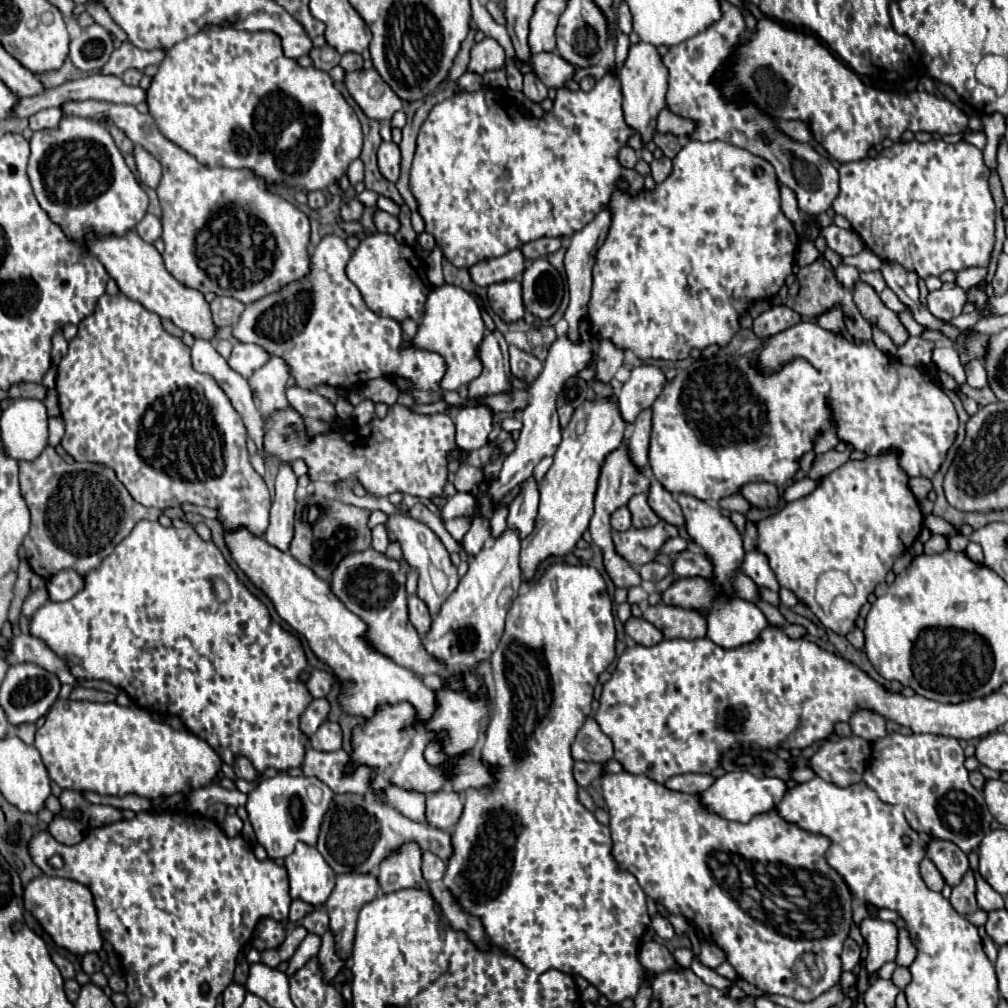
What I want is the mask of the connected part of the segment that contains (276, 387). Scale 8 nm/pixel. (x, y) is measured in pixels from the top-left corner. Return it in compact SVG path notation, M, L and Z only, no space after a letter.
M271 357L249 379L255 403L263 417L267 417L275 409L289 407L289 401L285 397L285 387L287 387L289 377L291 377L289 365L285 365L285 361L281 361L281 357Z

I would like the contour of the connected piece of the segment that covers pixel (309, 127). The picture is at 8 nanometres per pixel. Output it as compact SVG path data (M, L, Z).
M233 27L203 29L167 51L157 75L147 89L149 113L159 131L191 153L205 167L249 169L267 183L299 191L323 191L347 171L363 147L361 123L343 95L335 89L327 71L301 67L285 57L281 37L271 31L239 31Z

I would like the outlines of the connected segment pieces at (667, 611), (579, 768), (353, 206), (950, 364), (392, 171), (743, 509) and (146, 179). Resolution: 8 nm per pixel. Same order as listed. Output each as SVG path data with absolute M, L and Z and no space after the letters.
M649 605L643 611L643 619L653 623L665 639L699 639L707 633L707 621L699 611L671 607L671 605Z
M575 761L575 765L573 765L573 775L575 775L575 781L577 781L581 787L589 787L591 783L595 783L595 781L599 779L601 767L603 767L603 765L599 765L599 763Z
M351 199L341 207L341 219L343 221L359 221L363 215L363 203L359 199Z
M937 347L933 351L933 363L939 371L949 373L957 383L965 383L965 371L959 359L959 353L953 347Z
M383 141L377 149L377 163L379 163L379 171L385 179L389 181L397 181L399 177L399 161L401 161L401 155L399 155L399 147L393 143L393 141Z
M731 495L731 497L723 497L723 499L719 499L719 503L717 503L721 509L729 509L729 511L739 511L739 513L747 513L749 511L749 503L741 497L741 495Z
M135 145L135 163L141 175L141 183L151 189L157 189L161 181L161 163L153 155L149 155L141 145Z

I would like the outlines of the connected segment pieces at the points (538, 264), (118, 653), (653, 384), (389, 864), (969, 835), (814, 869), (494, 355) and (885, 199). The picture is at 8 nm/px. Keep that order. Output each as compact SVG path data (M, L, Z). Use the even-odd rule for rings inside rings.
M535 259L527 265L521 287L525 309L539 319L549 319L559 309L565 293L559 271L547 259Z
M139 521L137 525L135 525L135 529L131 531L131 535L129 537L125 537L115 549L113 549L113 553L109 555L109 557L105 557L105 561L101 563L101 567L99 567L99 571L95 569L95 571L91 571L91 573L87 573L85 575L85 587L75 595L75 597L71 597L69 601L63 601L63 603L53 603L53 601L47 601L33 617L31 617L31 635L33 637L37 637L37 639L41 639L41 641L45 641L47 645L49 645L49 649L53 649L53 653L57 653L57 657L61 657L67 665L69 665L69 671L75 675L75 677L79 677L79 679L105 679L105 681L109 681L111 685L115 685L115 687L119 687L119 689L123 689L123 691L127 691L127 695L139 705L139 707L143 707L143 709L147 709L147 711L155 711L155 713L163 713L163 715L177 715L181 721L183 721L183 725L193 733L193 735L197 735L197 737L201 737L203 741L207 741L211 747L213 747L213 751L223 759L223 763L227 763L227 765L233 765L233 761L237 759L237 757L247 757L253 765L255 765L255 769L257 771L265 771L267 767L273 767L275 771L291 771L291 769L297 769L297 767L301 767L301 761L303 761L303 757L305 757L305 745L307 745L307 737L305 737L305 733L301 733L301 729L299 729L299 717L301 717L301 713L307 709L307 705L311 703L311 693L309 693L309 689L307 689L307 685L301 681L301 673L303 673L303 669L307 667L307 657L305 657L305 651L303 651L303 643L301 643L301 639L299 637L295 637L293 633L289 633L289 631L285 631L279 623L275 623L275 621L271 621L271 615L269 615L269 611L267 611L267 607L255 597L255 595L251 595L249 593L249 589L237 579L237 575L235 575L235 571L229 567L229 563L223 559L223 555L221 555L221 551L211 543L211 541L203 541L197 533L195 533L195 529L191 529L191 527L185 527L185 529L175 529L175 527L163 527L163 525L159 525L157 521Z
M641 365L631 371L629 381L623 385L623 389L617 393L619 397L619 411L621 417L633 425L635 417L653 405L653 401L659 397L663 385L665 385L665 375L659 367L655 365Z
M407 843L397 853L387 857L379 865L377 879L383 893L411 887L429 891L429 885L421 875L421 849L415 843Z
M891 733L873 743L863 781L881 797L881 801L903 805L905 819L917 833L951 841L965 853L971 853L979 849L981 839L991 831L993 815L987 809L983 793L969 783L963 761L963 747L955 737Z
M621 771L621 773L615 773L615 775L609 773L599 783L601 783L601 791L603 791L603 797L605 797L605 803L607 803L607 809L609 809L609 829L611 829L611 841L613 841L611 855L617 861L619 869L629 871L631 875L635 875L641 889L651 899L661 903L673 915L683 915L705 939L713 941L719 949L723 949L723 953L727 957L727 963L733 965L733 969L739 973L739 977L743 977L745 981L749 981L751 985L755 985L755 987L759 987L763 991L793 997L795 1001L801 1001L801 1003L809 1003L809 1001L817 999L819 995L823 995L825 991L829 991L831 987L839 985L839 977L843 973L843 969L841 969L841 949L843 949L843 941L847 939L849 929L851 929L851 899L853 897L851 897L849 887L841 879L841 875L825 861L825 851L831 845L829 837L815 835L815 833L805 833L799 825L787 823L775 809L771 809L769 813L759 813L749 823L737 823L737 821L731 823L731 821L719 817L717 813L707 811L707 807L701 803L701 795L671 791L665 785L645 777L643 773L635 773L635 775L627 773L627 771ZM807 951L813 951L813 953L821 955L821 959L827 965L827 971L823 973L823 979L819 983L813 983L811 987L803 987L799 981L795 981L795 961Z
M499 331L485 335L481 343L481 361L483 361L483 373L469 383L467 395L509 393L513 389L509 355L507 355L507 343Z
M911 141L911 143L895 143L891 149L883 149L881 155L877 155L875 159L863 159L863 161L851 161L851 163L843 163L839 167L839 175L841 175L841 193L839 197L833 201L833 209L835 213L843 215L845 219L851 221L851 227L853 231L857 231L861 235L861 239L865 241L865 245L875 253L879 255L879 259L883 261L895 261L899 265L903 265L907 271L917 271L921 279L927 279L929 275L941 275L943 271L961 271L961 269L967 269L967 267L987 267L989 261L991 261L991 253L993 253L993 245L995 245L995 203L993 203L993 197L989 193L989 169L987 165L983 163L983 153L965 143L965 141L959 141L955 145L949 145L945 141L929 141L929 143L917 143L917 141Z

